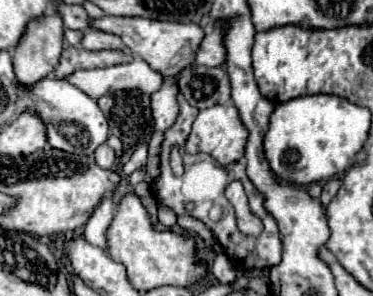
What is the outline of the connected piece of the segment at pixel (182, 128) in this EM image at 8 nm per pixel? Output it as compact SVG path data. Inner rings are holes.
M178 95L178 103L180 103L180 115L178 115L178 121L166 131L166 139L162 143L162 153L160 153L160 169L162 169L162 175L158 177L156 185L154 185L154 195L156 199L160 199L164 205L168 205L176 215L184 215L184 213L190 213L192 217L204 221L212 233L216 235L218 243L222 245L222 249L226 251L226 255L230 257L230 261L234 263L234 267L242 267L242 269L264 269L264 267L272 267L272 265L278 265L280 263L280 257L282 257L282 241L280 241L280 233L278 233L278 227L276 227L276 221L274 217L264 209L262 205L262 193L258 193L258 189L252 185L252 181L248 179L246 175L246 167L244 167L244 161L238 161L238 163L230 163L230 165L220 165L218 161L214 161L210 155L204 155L204 153L196 153L196 155L188 155L184 151L184 141L190 133L190 127L192 127L192 121L196 119L198 115L198 109L188 105L182 95ZM172 147L178 147L180 149L180 155L184 159L184 177L174 177L172 175L172 169L170 169L170 151ZM232 179L240 179L244 183L244 189L246 189L246 195L248 195L248 201L250 201L250 209L254 215L258 215L264 223L264 231L258 235L258 237L248 237L248 235L242 235L236 227L236 221L234 221L234 207L230 205L230 201L224 197L224 189L226 185L232 181ZM188 203L194 203L194 207L188 211Z

